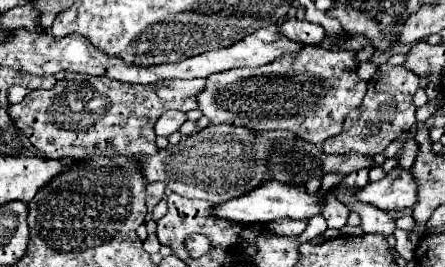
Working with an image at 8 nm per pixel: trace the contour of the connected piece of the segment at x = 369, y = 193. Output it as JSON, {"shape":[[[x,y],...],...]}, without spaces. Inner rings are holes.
{"shape":[[[395,167],[385,175],[385,179],[365,185],[357,193],[357,199],[383,211],[413,209],[417,205],[417,183],[409,169]]]}

